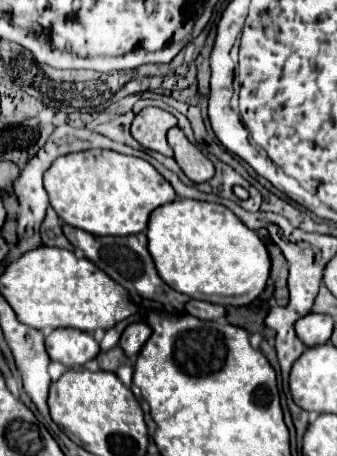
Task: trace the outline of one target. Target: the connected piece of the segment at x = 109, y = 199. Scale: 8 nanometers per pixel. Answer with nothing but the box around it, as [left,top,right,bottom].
[43,150,175,236]

